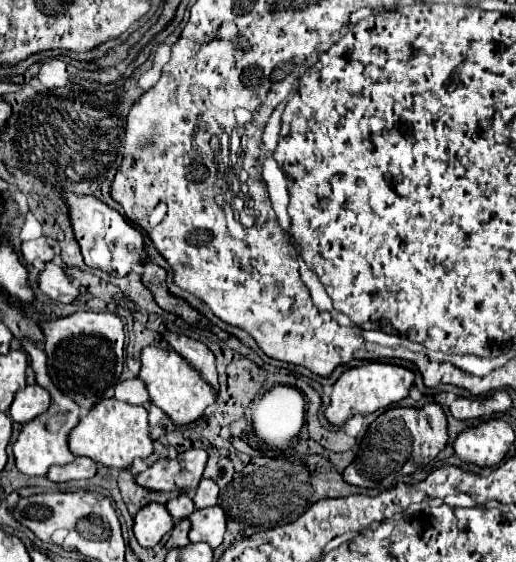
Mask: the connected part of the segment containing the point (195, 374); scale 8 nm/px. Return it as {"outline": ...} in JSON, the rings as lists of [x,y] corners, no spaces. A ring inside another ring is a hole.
{"outline":[[[145,347],[141,351],[139,377],[145,381],[151,401],[157,407],[161,407],[177,425],[197,421],[203,415],[203,411],[217,399],[215,389],[209,383],[203,383],[203,379],[199,379],[199,371],[195,371],[195,367],[189,367],[189,363],[173,349]]]}

